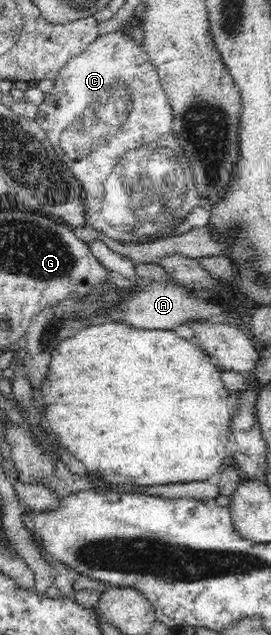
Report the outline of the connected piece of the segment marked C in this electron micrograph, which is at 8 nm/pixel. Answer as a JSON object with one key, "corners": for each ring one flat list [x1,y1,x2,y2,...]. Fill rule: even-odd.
{"corners":[[123,27,111,33,100,35,86,46,86,50,70,58,66,66,60,69,58,76,53,81,54,86,50,93,44,94,42,97,40,112,38,112,38,117,36,117,35,122,46,132,48,141,50,141,50,144,52,144,52,147,56,151,58,159,63,164,66,164,66,166,70,168,70,173,74,175,74,178,80,181,81,188,83,188,81,192,83,192,87,226,92,227,93,230,98,231,98,233,102,233,106,235,106,237,120,243,144,243,149,242,153,238,170,236,176,226,186,222,186,216,192,212,193,208,198,206,200,192,196,190,196,184,194,184,194,174,192,174,192,170,190,170,192,164,190,164,188,158,184,156,182,146,178,148,176,136,174,136,174,132,170,130,173,111,167,95,161,87,159,74,156,72,154,65,151,63,150,55,144,47,138,45]]}

